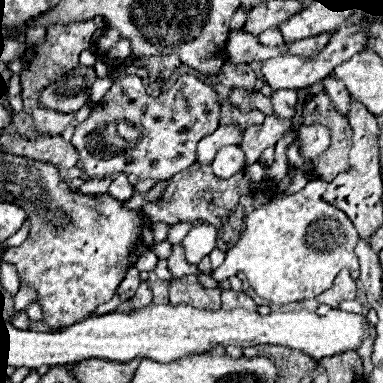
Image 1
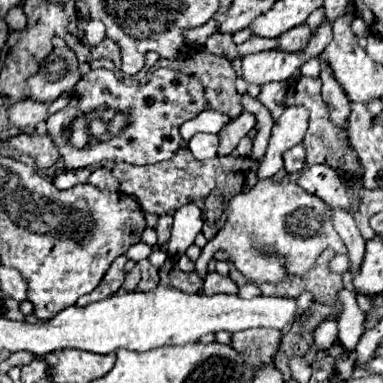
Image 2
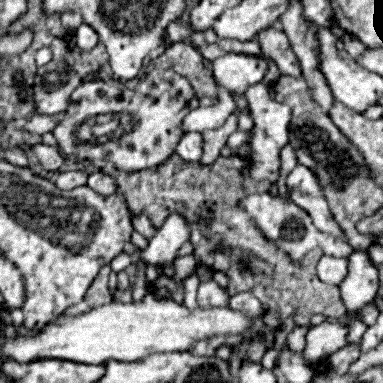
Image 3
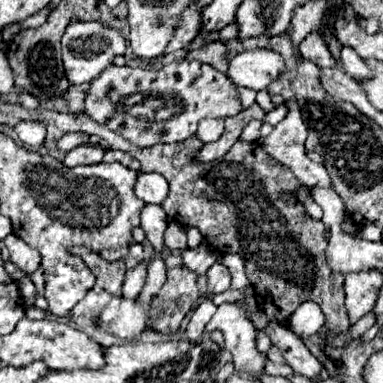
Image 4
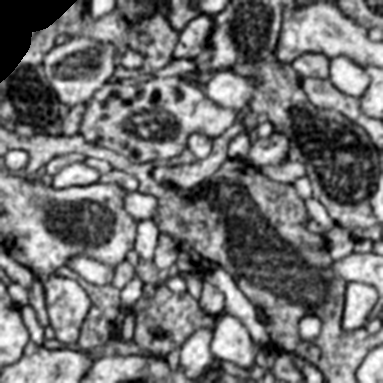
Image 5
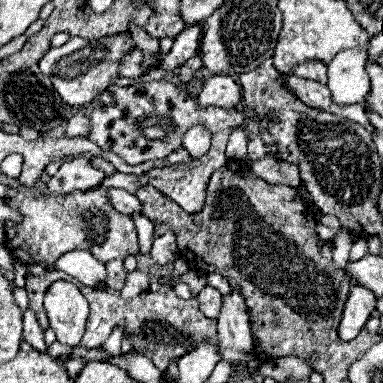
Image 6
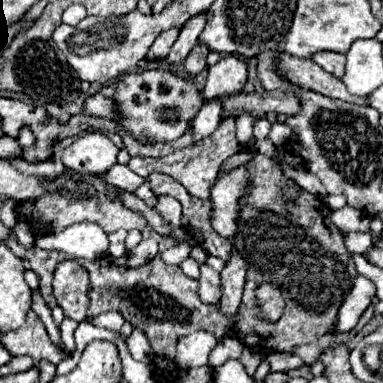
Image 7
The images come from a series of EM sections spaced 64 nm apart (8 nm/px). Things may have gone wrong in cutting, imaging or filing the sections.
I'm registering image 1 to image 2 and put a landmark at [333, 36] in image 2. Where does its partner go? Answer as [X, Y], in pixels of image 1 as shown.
[356, 52]

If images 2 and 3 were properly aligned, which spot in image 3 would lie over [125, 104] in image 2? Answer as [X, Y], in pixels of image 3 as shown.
[119, 107]

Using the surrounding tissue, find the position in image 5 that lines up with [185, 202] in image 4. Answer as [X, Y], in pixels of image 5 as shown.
[178, 220]

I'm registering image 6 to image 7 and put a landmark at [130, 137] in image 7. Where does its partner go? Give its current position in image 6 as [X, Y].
[117, 155]

